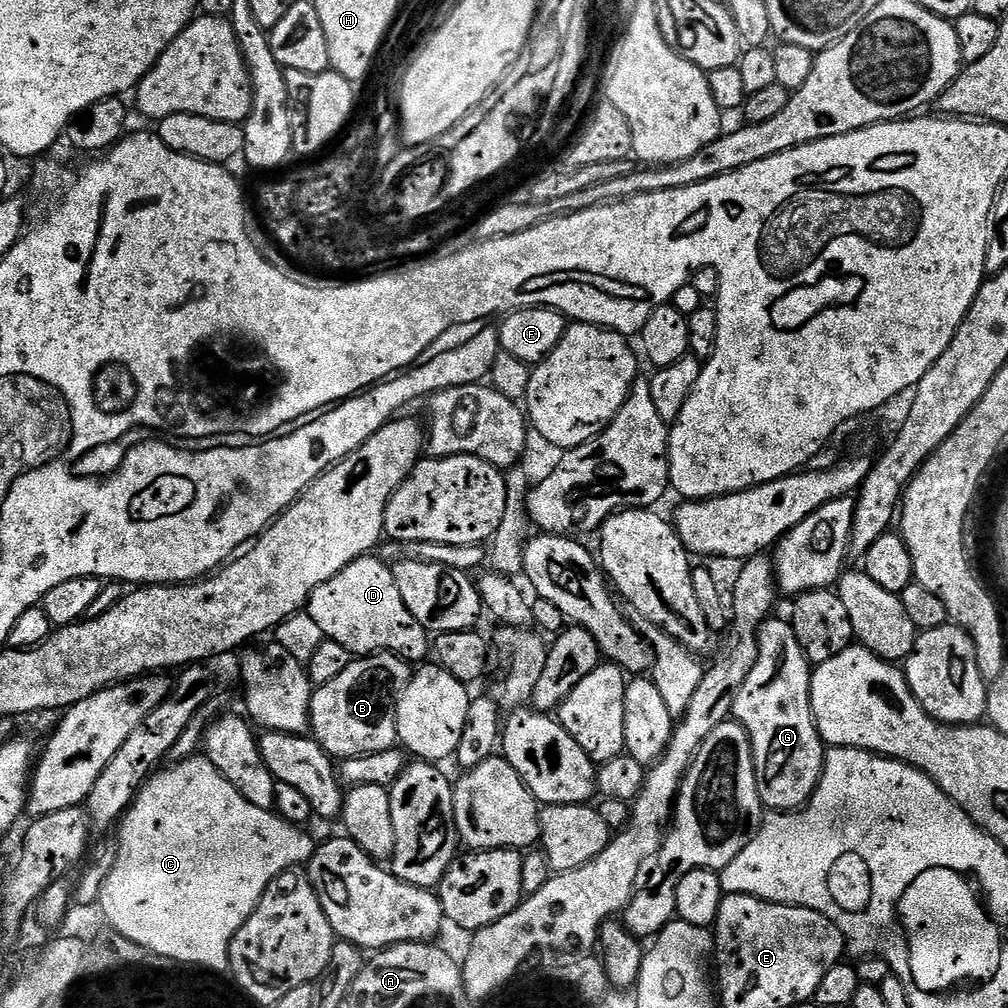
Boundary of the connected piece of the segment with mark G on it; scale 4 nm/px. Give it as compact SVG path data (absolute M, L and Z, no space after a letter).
M769 618L759 625L756 634L756 661L742 690L738 690L732 716L747 730L752 739L752 757L761 805L772 812L794 812L808 803L818 786L824 769L826 745L820 739L816 720L812 716L813 665L804 657L804 651L791 623L787 619L776 619Z

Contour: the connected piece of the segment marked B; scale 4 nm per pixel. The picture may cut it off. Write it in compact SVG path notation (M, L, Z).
M391 652L354 658L330 682L319 685L312 693L310 735L329 756L337 761L378 754L397 747L396 707L404 687L412 681L409 661Z

